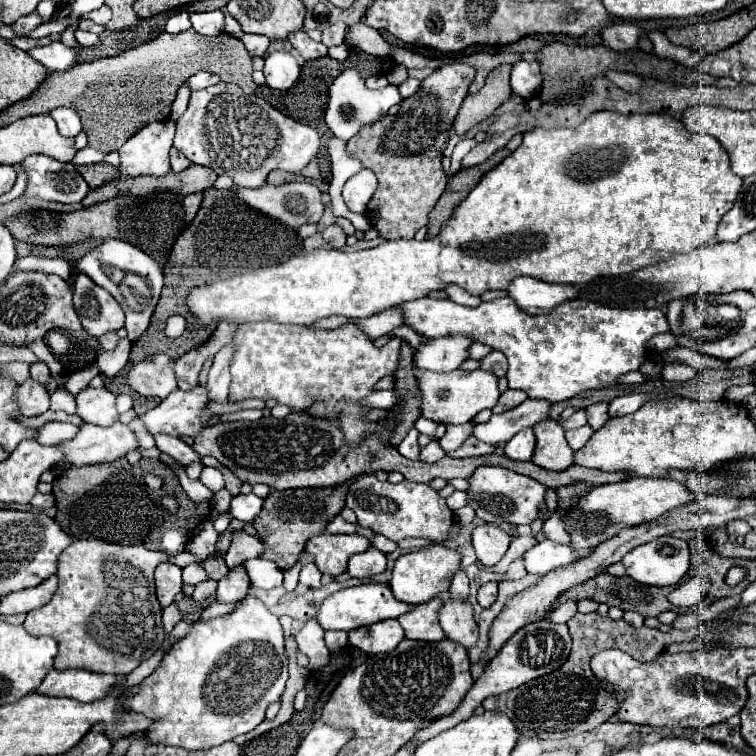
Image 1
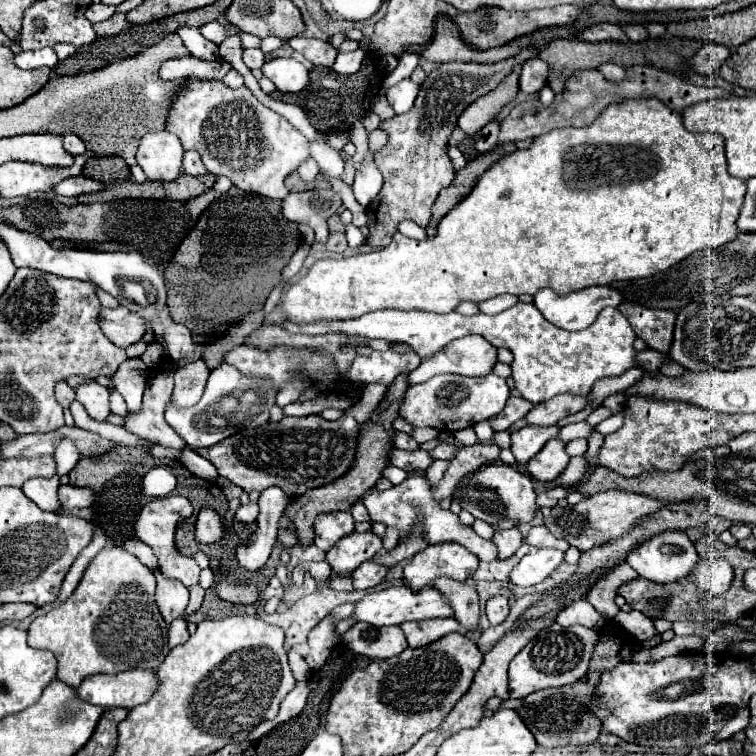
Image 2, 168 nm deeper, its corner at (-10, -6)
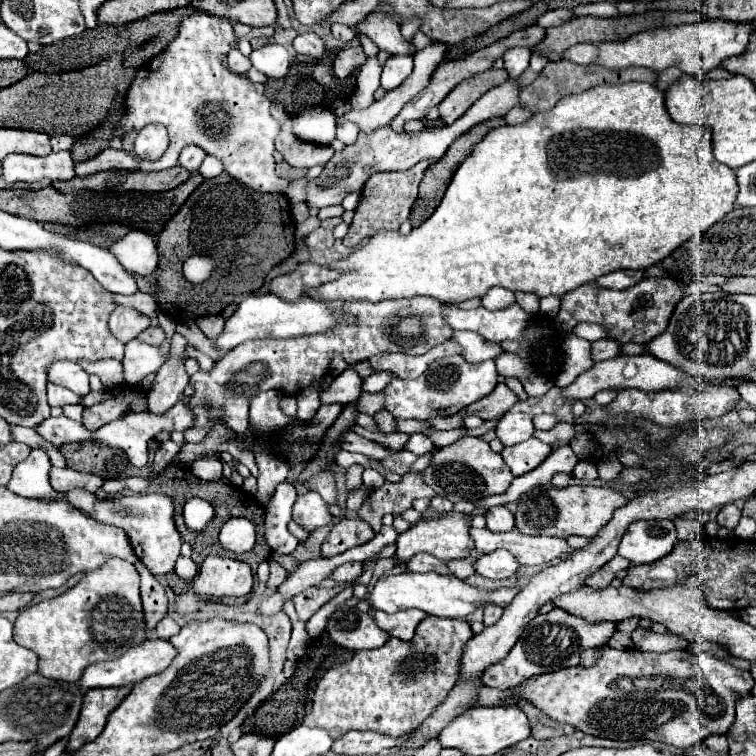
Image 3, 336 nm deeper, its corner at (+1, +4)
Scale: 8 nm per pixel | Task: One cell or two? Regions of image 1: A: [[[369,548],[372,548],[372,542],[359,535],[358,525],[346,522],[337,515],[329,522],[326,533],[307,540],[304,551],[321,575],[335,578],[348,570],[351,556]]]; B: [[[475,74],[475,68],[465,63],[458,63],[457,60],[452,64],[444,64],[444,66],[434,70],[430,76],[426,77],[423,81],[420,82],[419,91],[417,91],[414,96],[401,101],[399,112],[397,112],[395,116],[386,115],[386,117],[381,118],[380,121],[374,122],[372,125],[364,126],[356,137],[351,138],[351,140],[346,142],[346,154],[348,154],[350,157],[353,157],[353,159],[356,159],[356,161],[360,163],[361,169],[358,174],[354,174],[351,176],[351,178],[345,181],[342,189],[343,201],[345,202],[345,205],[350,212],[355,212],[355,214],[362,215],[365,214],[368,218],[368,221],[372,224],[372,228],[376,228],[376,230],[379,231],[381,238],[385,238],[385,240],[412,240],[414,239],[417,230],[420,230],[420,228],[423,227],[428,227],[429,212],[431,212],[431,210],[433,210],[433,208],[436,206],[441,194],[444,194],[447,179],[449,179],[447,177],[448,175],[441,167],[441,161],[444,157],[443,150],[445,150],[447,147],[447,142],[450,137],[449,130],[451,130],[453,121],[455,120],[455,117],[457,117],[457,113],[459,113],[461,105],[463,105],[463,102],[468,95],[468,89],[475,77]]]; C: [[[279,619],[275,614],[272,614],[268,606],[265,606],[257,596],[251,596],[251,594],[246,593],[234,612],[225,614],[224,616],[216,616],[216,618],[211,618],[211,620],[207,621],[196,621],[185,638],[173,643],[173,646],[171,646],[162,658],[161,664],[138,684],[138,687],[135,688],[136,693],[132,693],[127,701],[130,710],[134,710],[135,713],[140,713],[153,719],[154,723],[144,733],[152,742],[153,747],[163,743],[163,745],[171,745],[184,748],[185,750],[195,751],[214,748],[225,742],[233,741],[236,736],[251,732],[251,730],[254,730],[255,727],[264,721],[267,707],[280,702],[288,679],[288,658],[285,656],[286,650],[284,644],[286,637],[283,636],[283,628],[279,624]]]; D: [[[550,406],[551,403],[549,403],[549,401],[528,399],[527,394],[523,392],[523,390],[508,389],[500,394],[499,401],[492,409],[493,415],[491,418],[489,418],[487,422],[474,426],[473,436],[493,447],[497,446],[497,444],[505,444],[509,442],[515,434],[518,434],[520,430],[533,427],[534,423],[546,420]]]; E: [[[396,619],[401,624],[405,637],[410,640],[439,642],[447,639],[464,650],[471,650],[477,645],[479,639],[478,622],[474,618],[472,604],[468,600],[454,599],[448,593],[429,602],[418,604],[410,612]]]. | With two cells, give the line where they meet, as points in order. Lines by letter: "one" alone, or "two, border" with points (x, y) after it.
A: two, border (326, 533), (342, 534), (358, 533)
B: two, border (361, 168), (369, 169), (377, 180), (374, 192), (366, 205), (366, 214)
C: one
D: two, border (527, 399), (507, 411), (493, 413)
E: two, border (441, 596), (443, 602), (438, 613), (438, 621), (446, 638)

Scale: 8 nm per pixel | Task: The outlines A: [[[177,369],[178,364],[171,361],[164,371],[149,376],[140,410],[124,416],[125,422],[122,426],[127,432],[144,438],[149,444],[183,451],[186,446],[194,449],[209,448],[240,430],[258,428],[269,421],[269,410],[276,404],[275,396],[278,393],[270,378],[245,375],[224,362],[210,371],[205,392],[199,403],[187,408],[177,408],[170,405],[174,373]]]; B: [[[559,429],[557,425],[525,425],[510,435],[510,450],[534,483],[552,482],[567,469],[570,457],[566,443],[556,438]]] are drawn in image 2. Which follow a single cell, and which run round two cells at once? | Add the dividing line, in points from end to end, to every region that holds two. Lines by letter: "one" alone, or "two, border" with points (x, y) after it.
A: two, border (169, 404), (165, 411), (165, 420), (186, 445)
B: two, border (555, 438), (553, 437), (522, 466)

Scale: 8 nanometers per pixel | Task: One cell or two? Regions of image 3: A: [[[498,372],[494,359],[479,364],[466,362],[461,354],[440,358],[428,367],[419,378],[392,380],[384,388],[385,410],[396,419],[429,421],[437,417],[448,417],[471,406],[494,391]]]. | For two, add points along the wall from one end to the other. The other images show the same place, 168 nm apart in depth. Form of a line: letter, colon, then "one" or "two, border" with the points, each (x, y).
A: one

